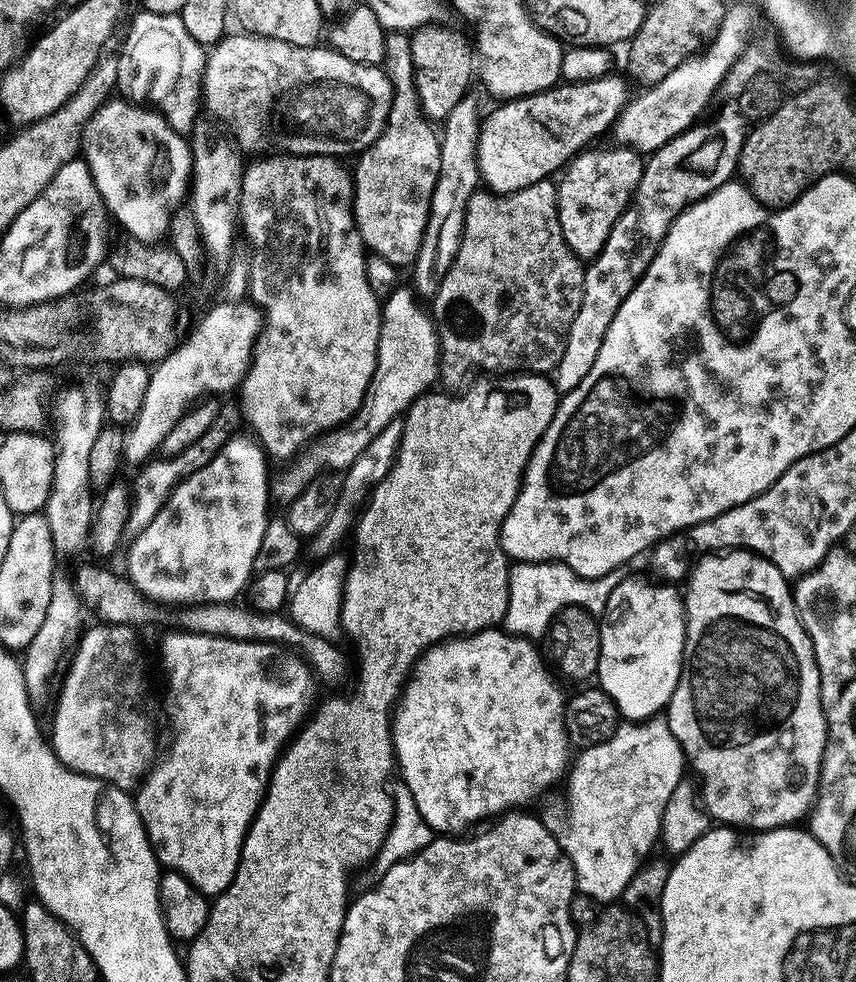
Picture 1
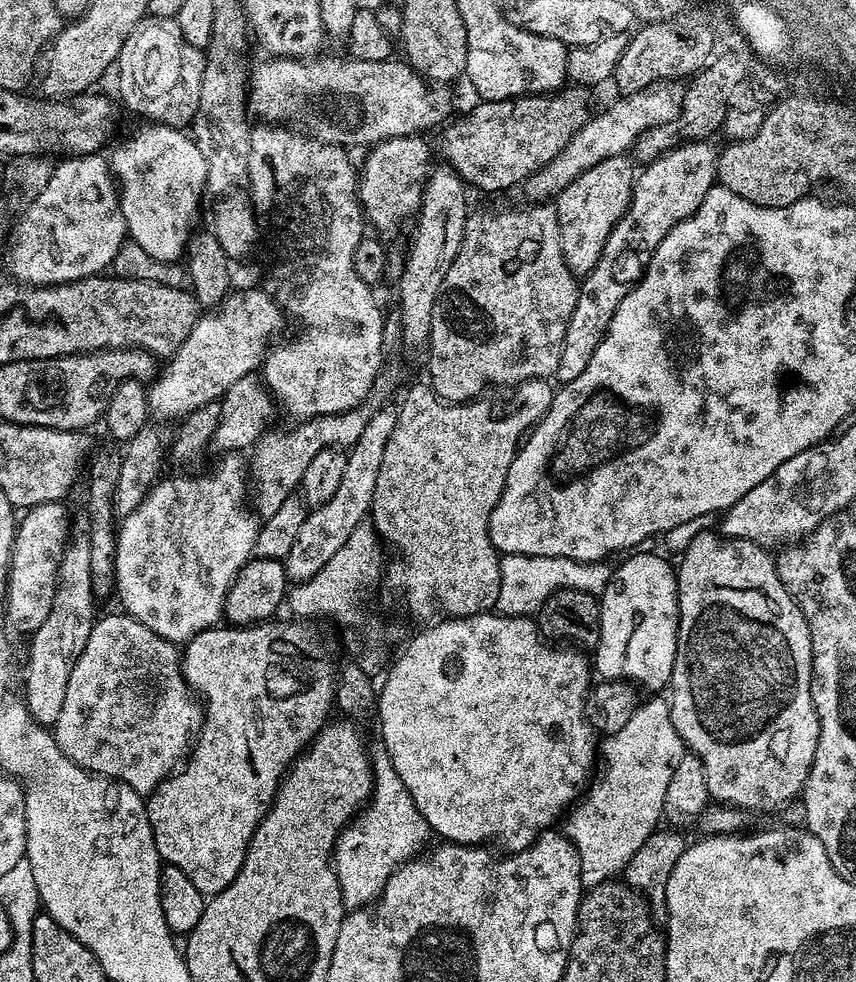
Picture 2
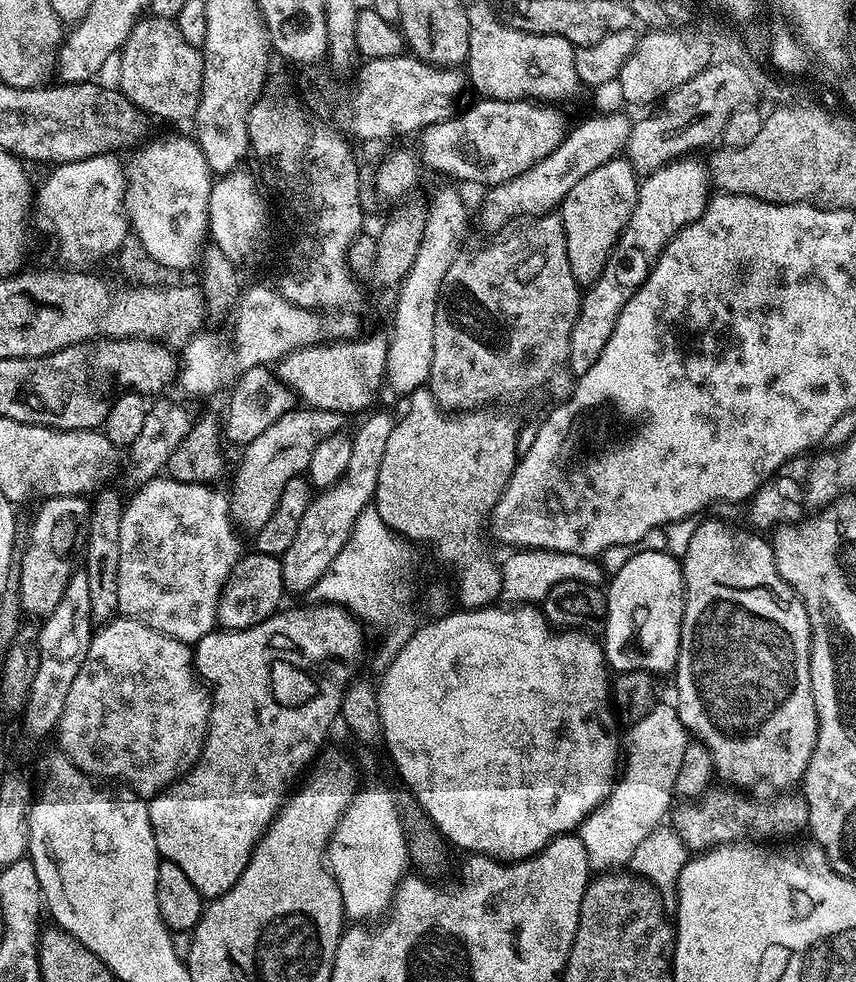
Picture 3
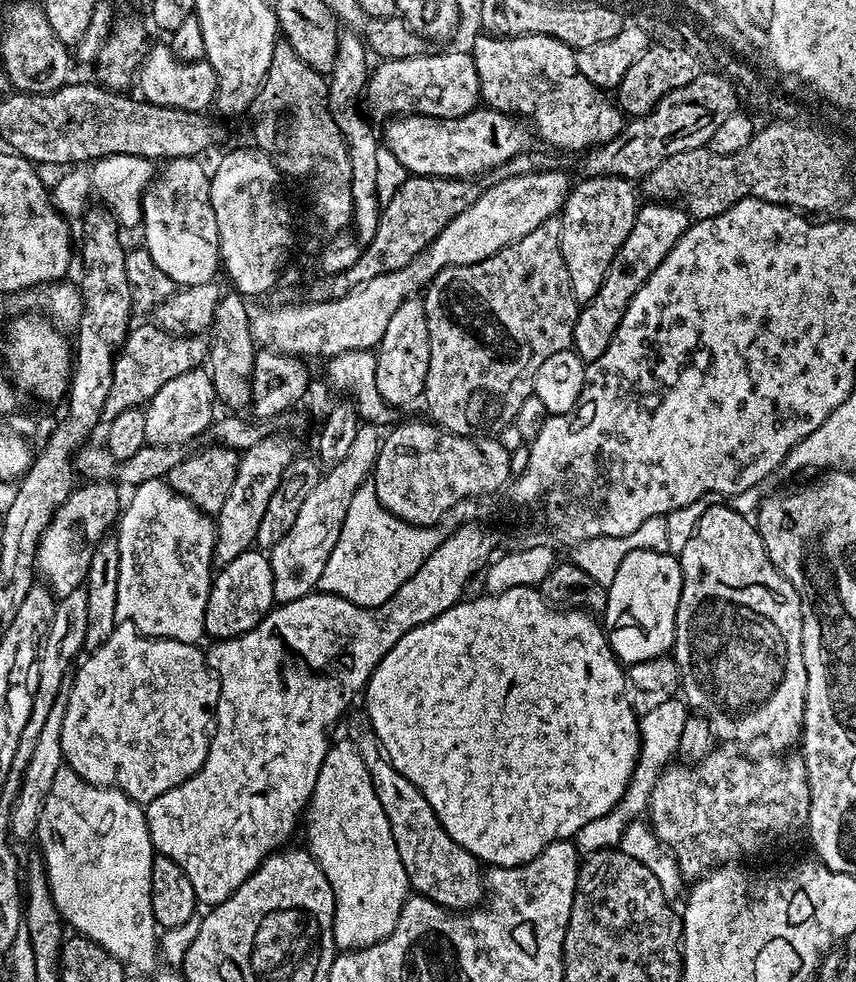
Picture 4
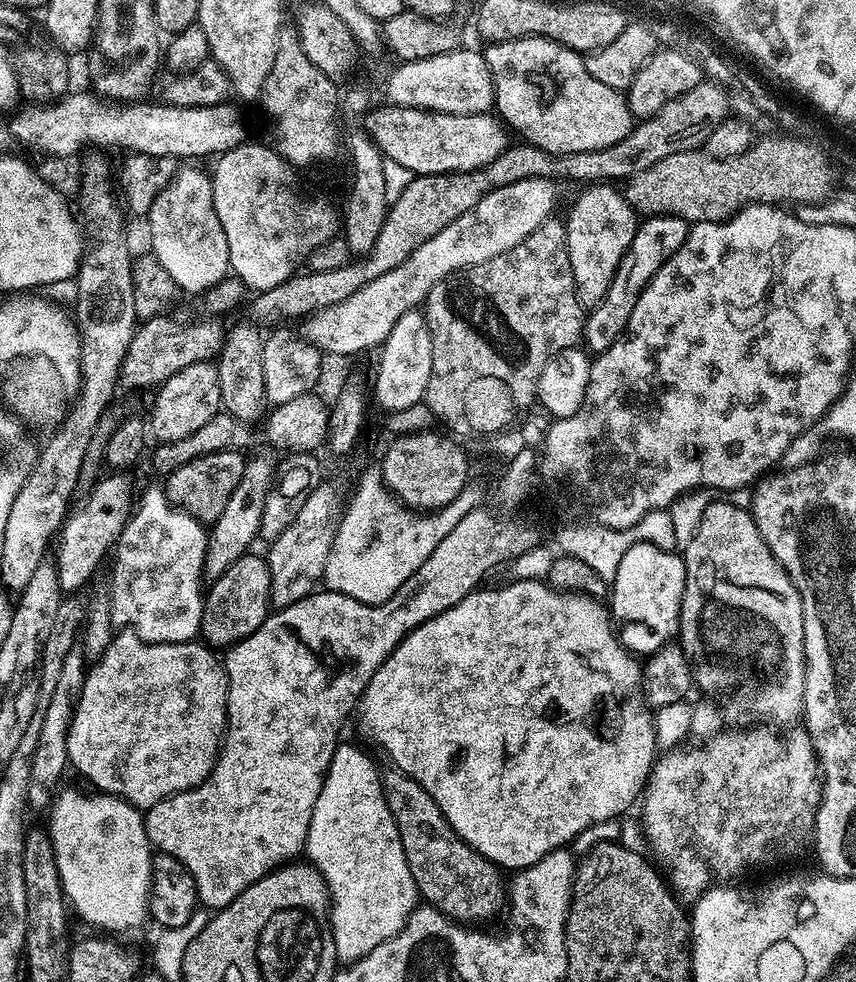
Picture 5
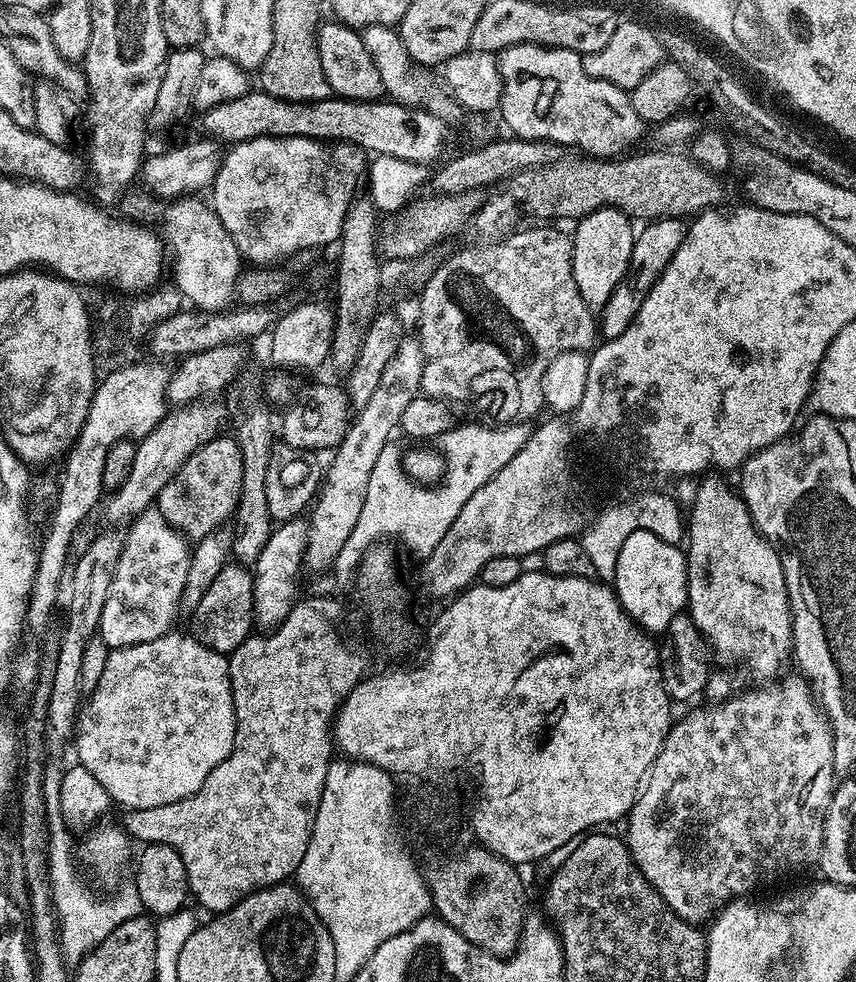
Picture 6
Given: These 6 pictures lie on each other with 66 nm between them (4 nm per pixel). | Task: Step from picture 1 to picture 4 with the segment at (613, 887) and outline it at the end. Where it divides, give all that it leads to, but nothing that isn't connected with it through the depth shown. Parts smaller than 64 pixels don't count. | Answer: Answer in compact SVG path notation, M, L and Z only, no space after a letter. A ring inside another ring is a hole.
M677 698L670 702L662 702L646 715L639 717L640 721L640 757L636 763L636 769L632 775L632 781L628 784L627 791L616 805L602 818L582 826L574 838L574 843L581 853L591 854L601 852L607 848L616 848L619 845L627 824L639 821L648 811L648 803L652 797L654 786L658 782L661 772L673 763L674 757L679 753L678 742L682 738L682 726L686 726L690 715L690 709L683 699Z

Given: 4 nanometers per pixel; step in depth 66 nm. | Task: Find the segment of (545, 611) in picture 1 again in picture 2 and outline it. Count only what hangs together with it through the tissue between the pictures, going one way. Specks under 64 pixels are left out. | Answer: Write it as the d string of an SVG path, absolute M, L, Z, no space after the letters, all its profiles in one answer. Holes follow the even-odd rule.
M501 555L500 590L495 611L502 616L527 616L539 613L553 594L566 588L599 594L612 580L613 569L604 562L583 564L557 556Z

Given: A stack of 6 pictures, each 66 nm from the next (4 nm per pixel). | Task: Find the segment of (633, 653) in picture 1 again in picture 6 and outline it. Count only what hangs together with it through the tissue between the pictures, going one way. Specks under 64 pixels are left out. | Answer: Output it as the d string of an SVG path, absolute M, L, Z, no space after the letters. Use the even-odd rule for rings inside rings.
M646 529L630 534L618 556L614 591L624 612L649 634L667 633L670 622L688 603L688 562L685 553Z

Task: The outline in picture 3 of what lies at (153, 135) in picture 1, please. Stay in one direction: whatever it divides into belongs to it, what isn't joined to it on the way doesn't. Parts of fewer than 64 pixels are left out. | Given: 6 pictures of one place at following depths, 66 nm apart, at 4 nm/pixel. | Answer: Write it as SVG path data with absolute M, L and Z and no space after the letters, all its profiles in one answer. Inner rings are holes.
M195 139L151 144L141 147L126 168L125 209L131 231L162 266L173 270L196 268L210 236L208 211L214 173Z

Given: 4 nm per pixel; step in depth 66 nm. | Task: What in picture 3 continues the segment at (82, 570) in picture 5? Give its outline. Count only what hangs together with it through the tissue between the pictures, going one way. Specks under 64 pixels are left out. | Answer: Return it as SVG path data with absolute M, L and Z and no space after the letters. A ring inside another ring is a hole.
M83 495L79 496L53 496L43 501L45 504L36 512L36 521L32 524L32 529L28 532L28 545L24 548L24 557L19 557L18 572L20 568L20 606L25 613L30 612L37 618L48 616L58 606L58 601L62 599L62 594L66 594L66 586L70 582L74 565L72 565L72 555L77 555L82 544L82 537L88 527L88 515L90 504Z

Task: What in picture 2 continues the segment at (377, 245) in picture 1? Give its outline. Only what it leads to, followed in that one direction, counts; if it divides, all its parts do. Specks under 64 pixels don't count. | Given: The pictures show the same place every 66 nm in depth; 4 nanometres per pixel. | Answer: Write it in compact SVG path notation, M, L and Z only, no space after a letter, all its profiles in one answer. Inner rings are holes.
M423 135L391 137L375 145L358 172L360 207L365 221L380 232L392 232L420 211L424 183L428 181L432 152Z

